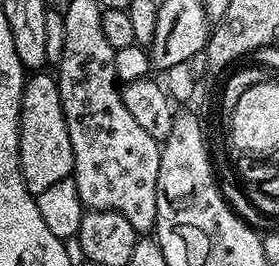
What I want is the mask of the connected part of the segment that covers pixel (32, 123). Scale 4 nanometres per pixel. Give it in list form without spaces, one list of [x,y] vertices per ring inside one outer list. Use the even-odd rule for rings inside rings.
[[[33,71],[25,78],[19,123],[19,167],[23,183],[31,194],[47,191],[59,179],[73,176],[75,155],[71,151],[71,135],[67,135],[67,119],[59,99],[57,78],[49,71]]]

